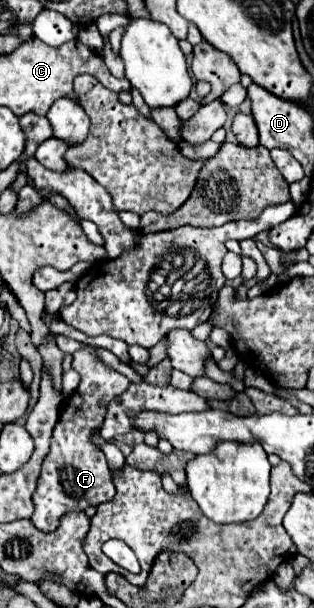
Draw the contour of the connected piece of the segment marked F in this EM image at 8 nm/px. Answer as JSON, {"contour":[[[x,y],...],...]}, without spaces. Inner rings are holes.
{"contour":[[[79,349],[73,353],[73,369],[81,375],[81,383],[63,405],[61,417],[53,429],[51,449],[43,459],[37,489],[33,493],[35,513],[31,515],[31,523],[43,533],[55,531],[65,513],[83,511],[85,507],[105,503],[115,495],[107,461],[91,443],[91,435],[101,427],[105,405],[129,387],[129,379],[115,369],[109,369],[95,353],[91,353],[91,349]]]}

